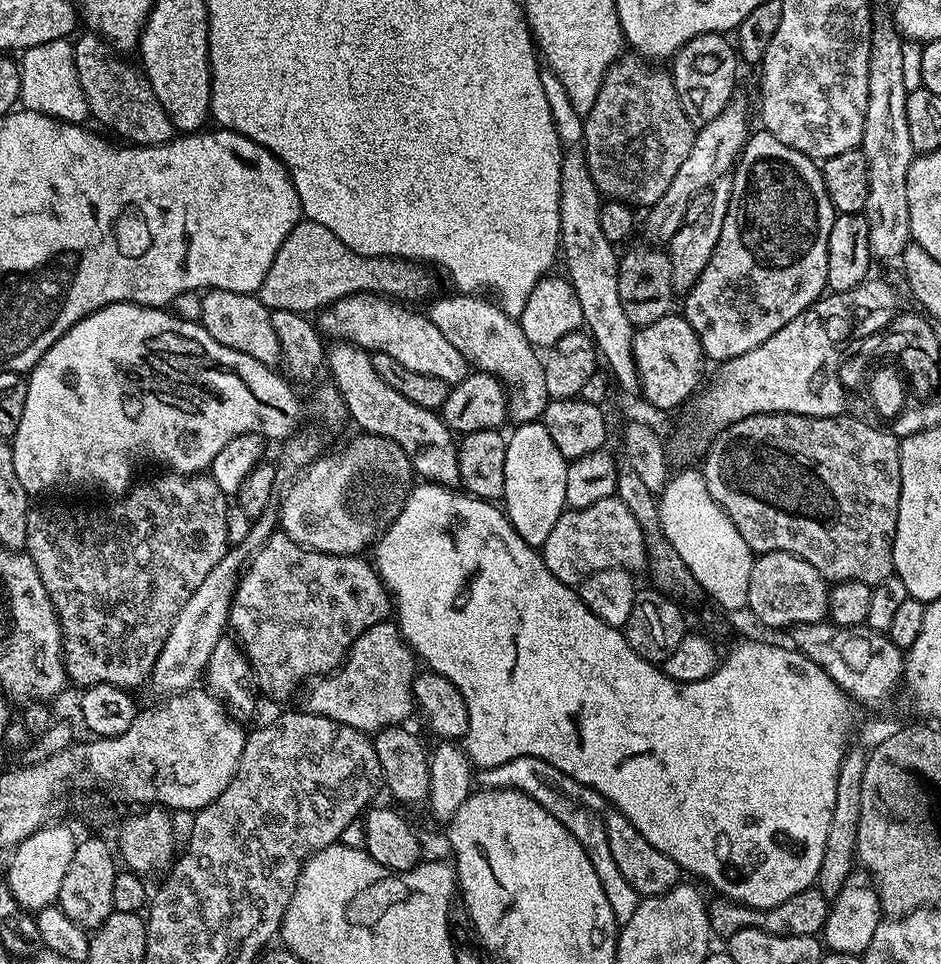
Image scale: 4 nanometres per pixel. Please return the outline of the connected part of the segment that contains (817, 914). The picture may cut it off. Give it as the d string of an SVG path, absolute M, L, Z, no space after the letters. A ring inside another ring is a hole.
M818 886L802 890L802 894L794 894L794 898L786 898L782 906L773 908L747 908L736 900L727 898L708 900L708 917L713 933L717 937L727 938L738 934L738 930L753 928L766 934L782 934L783 936L814 936L819 937L824 930L830 907L829 897L822 894Z

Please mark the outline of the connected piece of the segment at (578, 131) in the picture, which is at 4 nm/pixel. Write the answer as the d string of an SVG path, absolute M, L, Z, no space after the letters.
M541 67L540 77L546 102L554 119L555 133L561 146L562 178L559 184L559 220L562 260L566 262L566 276L573 286L580 305L584 324L596 345L599 359L608 363L611 379L628 396L641 395L640 375L634 362L635 329L628 320L618 294L619 253L602 231L600 206L602 197L589 172L583 148L584 120L570 102L561 80L551 68Z

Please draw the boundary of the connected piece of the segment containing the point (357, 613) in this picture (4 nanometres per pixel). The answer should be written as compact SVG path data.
M277 530L259 550L253 554L251 560L248 561L243 576L241 576L236 593L232 599L232 609L228 615L228 623L231 631L234 633L235 639L238 641L240 648L247 653L247 658L251 664L251 671L254 673L254 680L261 688L264 687L270 695L276 700L284 700L303 680L307 682L315 681L321 676L329 675L336 671L341 664L344 663L344 657L348 655L348 651L352 649L352 643L360 637L366 630L370 630L370 626L385 623L389 619L390 613L394 608L394 601L385 588L380 576L376 573L375 567L371 563L364 561L363 555L355 556L335 556L334 554L326 554L325 552L316 552L313 548L304 548L298 542L294 542L289 536L284 535L283 531Z

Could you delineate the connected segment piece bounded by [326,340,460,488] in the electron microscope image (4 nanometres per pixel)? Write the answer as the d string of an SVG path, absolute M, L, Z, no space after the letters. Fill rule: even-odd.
M337 340L326 348L326 372L332 375L334 386L344 399L347 415L369 436L393 440L406 454L417 477L446 488L460 484L457 437L431 408L417 406L410 398L402 398L394 386L389 386L374 370L372 353L349 340Z

